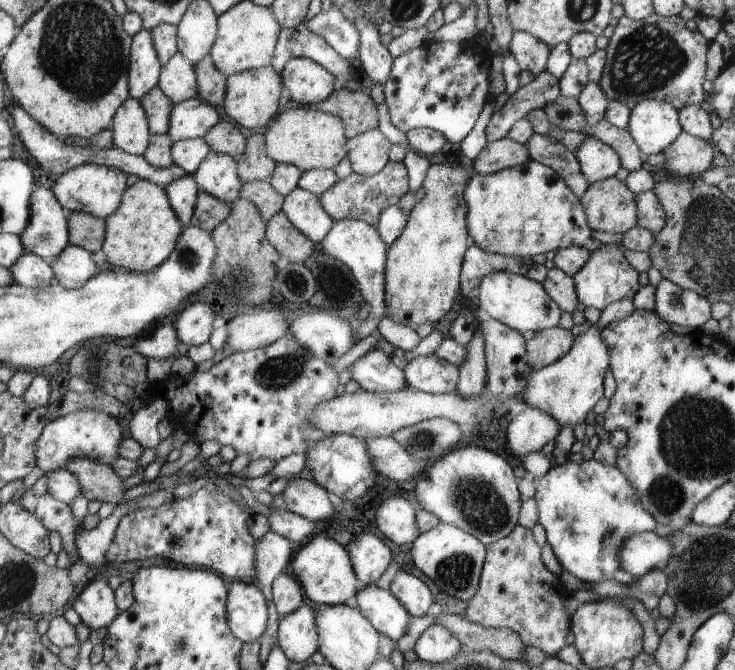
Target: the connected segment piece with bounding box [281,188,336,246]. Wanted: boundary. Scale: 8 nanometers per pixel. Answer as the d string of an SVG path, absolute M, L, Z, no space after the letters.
M300 188L292 189L285 196L281 211L317 246L336 221L327 213L319 195Z

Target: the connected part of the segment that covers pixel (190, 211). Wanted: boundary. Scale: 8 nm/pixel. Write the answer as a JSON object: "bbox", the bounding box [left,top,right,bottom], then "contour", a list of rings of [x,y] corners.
{"bbox":[166,175,199,228],"contour":[[[191,175],[171,182],[166,187],[167,197],[184,228],[191,224],[195,213],[195,202],[199,193],[196,181]]]}

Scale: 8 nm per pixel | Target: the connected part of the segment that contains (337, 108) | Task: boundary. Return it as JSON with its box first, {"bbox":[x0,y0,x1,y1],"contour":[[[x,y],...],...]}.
{"bbox":[316,87,378,139],"contour":[[[346,87],[335,89],[334,93],[316,107],[341,118],[346,124],[346,135],[349,139],[367,130],[378,129],[377,105],[367,88],[359,91]]]}

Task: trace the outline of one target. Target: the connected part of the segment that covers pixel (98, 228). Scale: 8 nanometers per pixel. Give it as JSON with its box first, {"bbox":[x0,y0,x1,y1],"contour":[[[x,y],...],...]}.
{"bbox":[70,211,105,252],"contour":[[[72,211],[70,216],[70,241],[92,252],[101,250],[105,237],[105,220],[85,212]]]}

